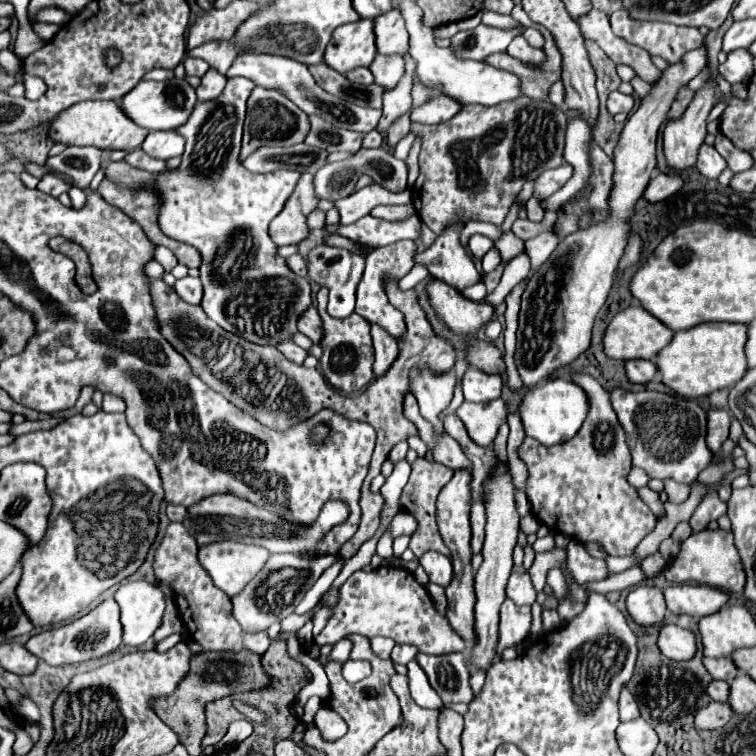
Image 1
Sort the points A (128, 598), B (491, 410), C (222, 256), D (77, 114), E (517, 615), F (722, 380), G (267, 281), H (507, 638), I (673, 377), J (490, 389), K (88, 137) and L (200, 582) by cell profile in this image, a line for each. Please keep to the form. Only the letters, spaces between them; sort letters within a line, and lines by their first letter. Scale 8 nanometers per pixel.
A
B
C G
D K
E H
F I
J
L

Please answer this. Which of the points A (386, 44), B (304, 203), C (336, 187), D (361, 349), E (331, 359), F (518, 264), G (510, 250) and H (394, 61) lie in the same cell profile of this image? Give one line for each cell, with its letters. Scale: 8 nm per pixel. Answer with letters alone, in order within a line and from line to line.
A
B
C
D E
F
G
H

